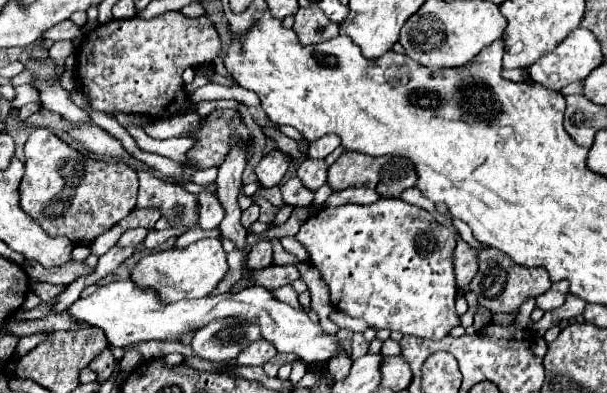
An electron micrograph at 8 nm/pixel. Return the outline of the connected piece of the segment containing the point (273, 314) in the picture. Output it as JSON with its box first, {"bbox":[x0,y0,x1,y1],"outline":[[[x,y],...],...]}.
{"bbox":[69,282,339,364],"outline":[[[111,282],[101,286],[95,294],[87,298],[79,298],[69,314],[89,326],[97,326],[105,332],[109,344],[123,348],[131,342],[141,340],[161,340],[161,342],[181,342],[185,334],[197,332],[213,320],[223,318],[241,318],[249,324],[257,324],[261,330],[261,338],[271,342],[277,352],[293,352],[303,358],[307,364],[323,364],[331,356],[335,356],[335,348],[339,344],[337,338],[331,338],[323,332],[319,324],[313,324],[307,312],[299,312],[285,302],[279,302],[269,290],[261,286],[243,288],[243,292],[225,292],[219,296],[205,296],[193,300],[193,306],[183,304],[163,304],[155,292],[147,288],[139,288],[135,282]]]}

